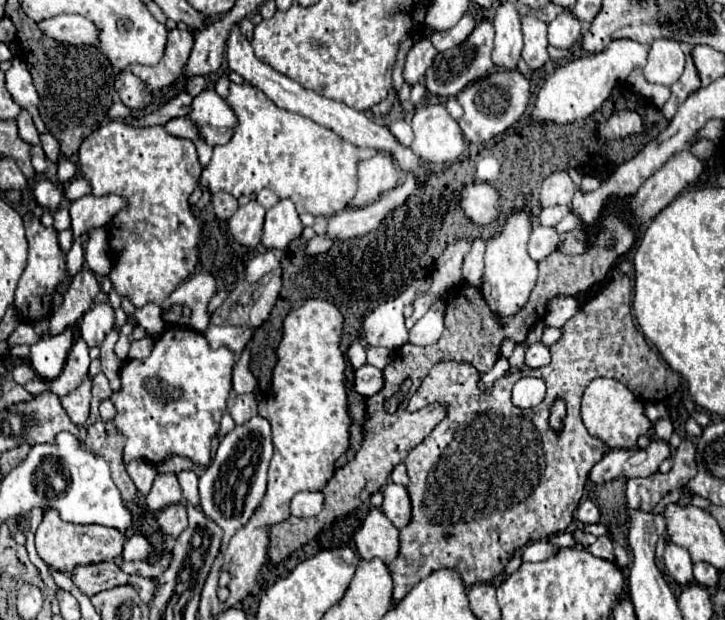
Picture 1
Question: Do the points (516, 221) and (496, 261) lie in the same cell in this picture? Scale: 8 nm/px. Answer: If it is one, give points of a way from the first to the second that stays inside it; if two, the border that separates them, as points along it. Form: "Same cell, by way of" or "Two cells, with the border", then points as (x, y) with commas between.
Same cell, by way of (509, 241)

